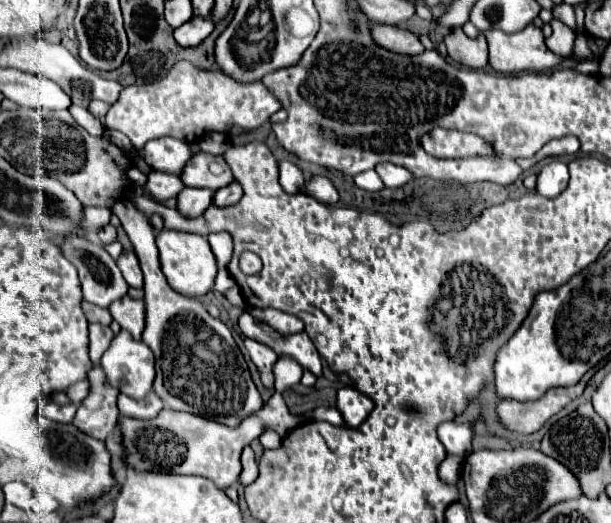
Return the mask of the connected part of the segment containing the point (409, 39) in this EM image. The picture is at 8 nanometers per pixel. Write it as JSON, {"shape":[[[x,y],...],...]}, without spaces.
{"shape":[[[372,23],[372,35],[374,35],[374,41],[386,47],[388,51],[398,51],[398,53],[408,53],[408,55],[418,55],[424,51],[424,45],[414,33],[394,27],[394,25]]]}

